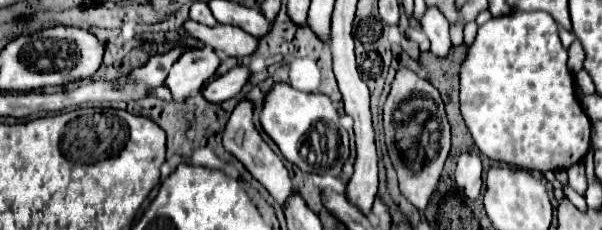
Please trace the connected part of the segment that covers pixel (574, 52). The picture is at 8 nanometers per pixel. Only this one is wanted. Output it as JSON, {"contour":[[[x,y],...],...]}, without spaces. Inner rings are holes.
{"contour":[[[576,38],[568,48],[568,68],[572,73],[576,73],[583,68],[583,61],[585,58],[584,50],[580,41]]]}

